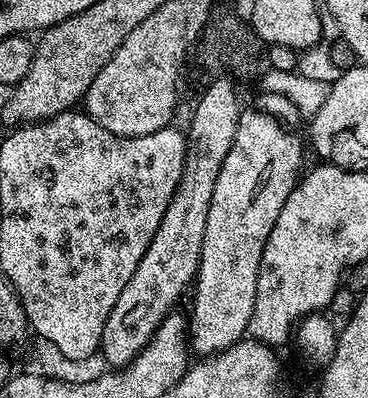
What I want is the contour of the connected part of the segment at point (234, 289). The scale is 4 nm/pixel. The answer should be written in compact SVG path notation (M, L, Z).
M258 95L254 108L246 107L241 113L235 142L227 150L227 158L223 158L219 178L215 178L201 261L191 288L193 309L187 312L189 347L198 357L227 350L248 333L267 238L271 238L275 218L279 218L283 202L287 202L303 172L303 132L297 129L301 122L303 116L283 96L271 95L271 106L266 106L265 95Z

